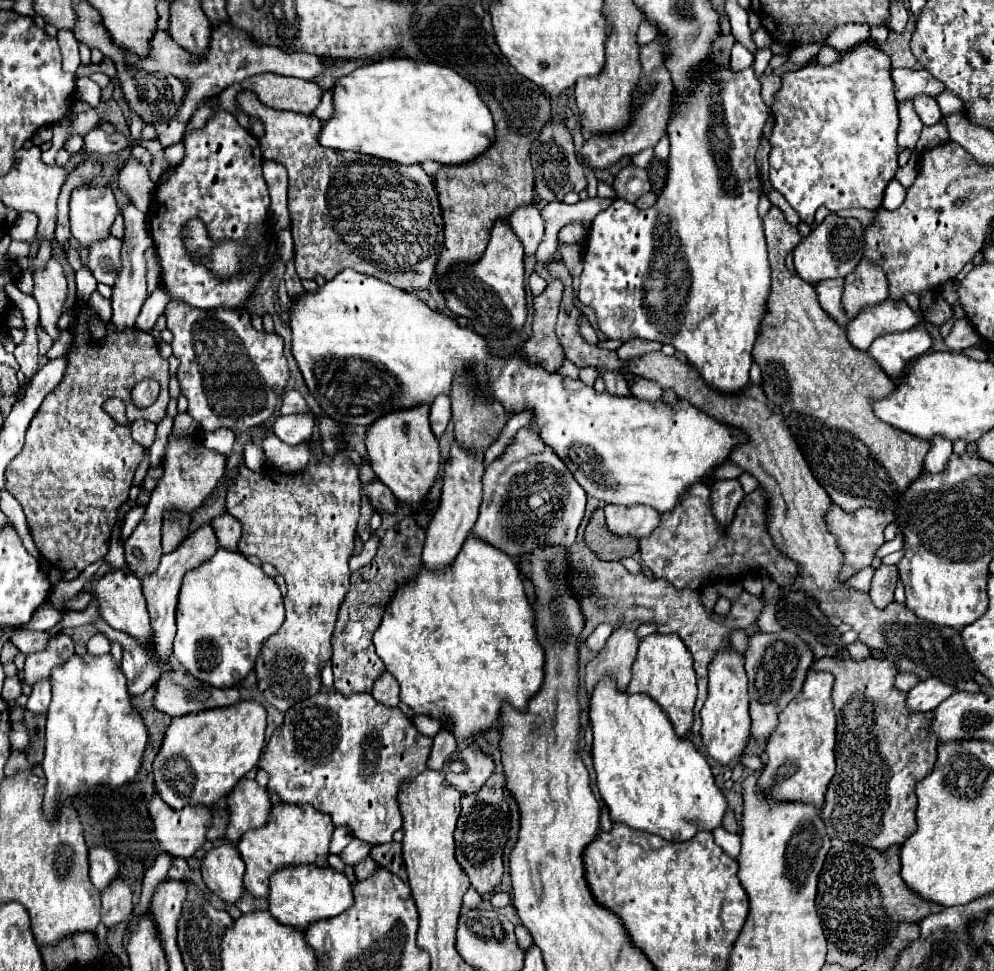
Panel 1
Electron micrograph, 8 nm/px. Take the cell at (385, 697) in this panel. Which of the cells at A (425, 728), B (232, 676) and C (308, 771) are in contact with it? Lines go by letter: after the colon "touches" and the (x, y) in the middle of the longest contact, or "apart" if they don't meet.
A: apart
B: apart
C: touches (381, 702)

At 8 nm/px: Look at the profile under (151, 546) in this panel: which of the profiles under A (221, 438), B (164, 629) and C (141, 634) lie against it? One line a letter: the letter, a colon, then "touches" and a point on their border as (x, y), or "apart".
A: touches (210, 448)
B: touches (156, 569)
C: touches (133, 573)

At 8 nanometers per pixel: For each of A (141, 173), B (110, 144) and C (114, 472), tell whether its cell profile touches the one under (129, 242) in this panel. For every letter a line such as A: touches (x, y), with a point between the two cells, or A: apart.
A: touches (137, 208)
B: apart
C: touches (120, 331)

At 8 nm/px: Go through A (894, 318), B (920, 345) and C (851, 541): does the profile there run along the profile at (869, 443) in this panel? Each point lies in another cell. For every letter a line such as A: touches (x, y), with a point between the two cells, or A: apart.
A: touches (851, 344)
B: touches (880, 367)
C: touches (864, 507)

